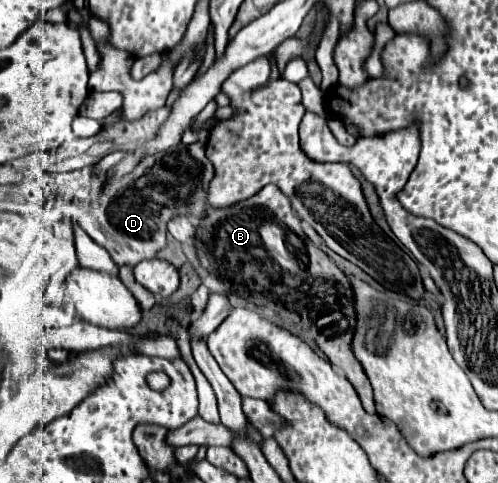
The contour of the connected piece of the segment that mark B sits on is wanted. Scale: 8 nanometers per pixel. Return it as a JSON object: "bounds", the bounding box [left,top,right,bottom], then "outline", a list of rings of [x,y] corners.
{"bounds":[196,185,376,413],"outline":[[[266,185],[258,195],[226,209],[210,209],[210,213],[204,219],[200,219],[198,235],[196,235],[196,239],[202,243],[198,247],[200,261],[206,269],[216,269],[216,275],[226,283],[228,291],[240,293],[242,299],[252,301],[256,307],[268,307],[276,313],[284,311],[286,319],[290,319],[296,325],[308,327],[312,339],[328,355],[330,363],[340,367],[346,373],[346,377],[358,391],[364,409],[368,413],[376,413],[370,379],[366,379],[366,373],[362,371],[358,359],[354,359],[354,351],[352,351],[352,335],[356,327],[356,305],[354,305],[354,291],[352,291],[350,277],[324,251],[316,247],[314,251],[310,251],[310,243],[300,223],[302,219],[294,215],[294,209],[290,207],[290,199],[286,199],[286,195],[282,195],[282,191],[278,191],[276,185]]]}

